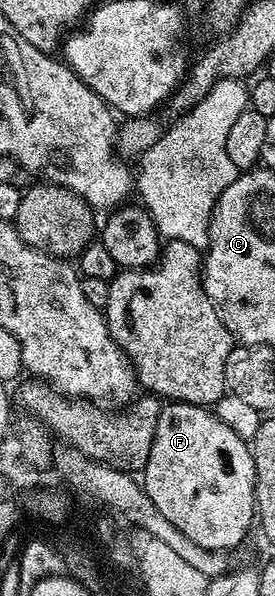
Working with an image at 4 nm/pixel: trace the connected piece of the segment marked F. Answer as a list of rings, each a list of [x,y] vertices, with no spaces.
[[[169,402],[162,407],[143,469],[144,476],[143,487],[151,502],[155,502],[155,510],[159,510],[171,526],[183,530],[191,542],[199,542],[199,546],[207,546],[207,550],[234,550],[244,542],[249,527],[252,524],[254,527],[257,499],[253,493],[255,462],[252,447],[208,407],[180,402]]]

